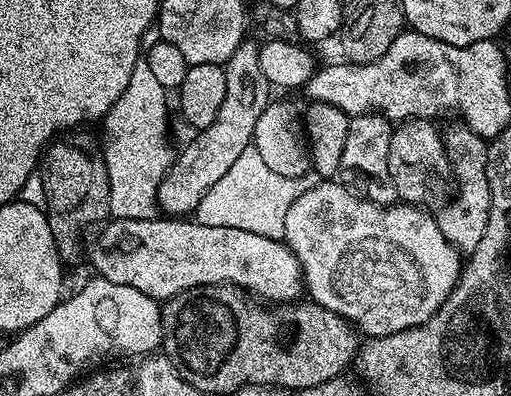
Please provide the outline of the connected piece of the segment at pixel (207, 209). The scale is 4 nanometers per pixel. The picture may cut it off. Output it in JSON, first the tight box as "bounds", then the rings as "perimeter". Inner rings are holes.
{"bounds":[195,147,319,239],"perimeter":[[[252,147],[243,151],[239,159],[227,170],[227,175],[203,195],[195,210],[195,219],[207,227],[239,227],[239,231],[255,231],[255,235],[267,235],[278,239],[285,236],[287,211],[291,203],[311,187],[317,185],[319,178],[310,171],[301,177],[284,177],[271,171],[263,161],[263,155]]]}

